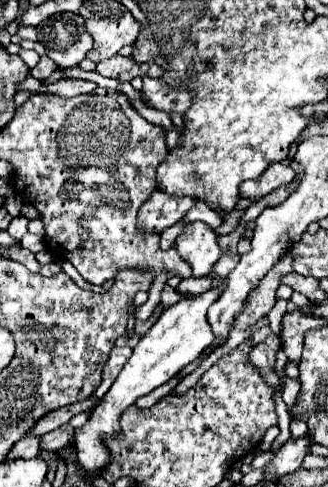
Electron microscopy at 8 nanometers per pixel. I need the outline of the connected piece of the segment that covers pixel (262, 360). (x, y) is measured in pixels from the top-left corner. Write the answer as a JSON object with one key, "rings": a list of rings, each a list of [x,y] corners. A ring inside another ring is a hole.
{"rings":[[[269,335],[269,341],[263,341],[259,345],[255,345],[251,349],[251,361],[253,365],[257,365],[257,369],[261,369],[261,375],[265,377],[265,381],[275,389],[279,385],[279,377],[275,373],[275,353],[281,345],[281,339],[277,335]]]}

